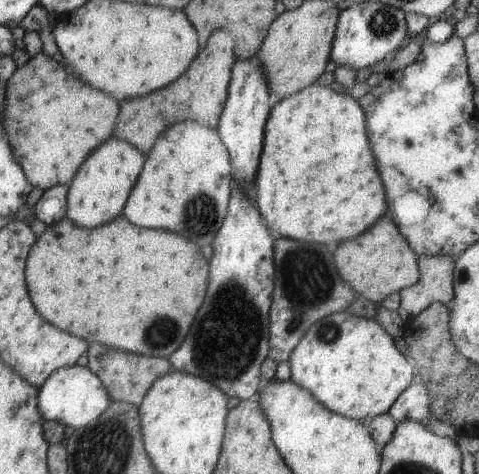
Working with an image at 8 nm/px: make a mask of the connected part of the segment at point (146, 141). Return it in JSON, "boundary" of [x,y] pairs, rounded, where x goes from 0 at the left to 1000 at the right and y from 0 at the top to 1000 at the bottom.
{"boundary":[[[447,61],[436,72],[432,91],[415,99],[384,156],[376,156],[376,165],[367,165],[355,181],[317,190],[313,198],[301,198],[292,207],[263,207],[251,215],[234,287],[263,295],[305,329],[322,291],[363,257],[403,253],[451,270],[474,205],[482,139],[491,129],[486,97],[489,82],[478,63]]]}

